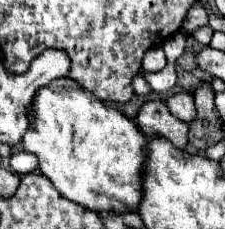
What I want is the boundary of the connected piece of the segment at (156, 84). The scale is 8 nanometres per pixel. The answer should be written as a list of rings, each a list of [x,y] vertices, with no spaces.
[[[169,56],[169,64],[167,68],[163,68],[161,72],[143,72],[143,78],[147,80],[147,84],[151,86],[153,92],[167,92],[175,86],[177,76],[175,76],[175,68],[173,68],[173,56]]]

